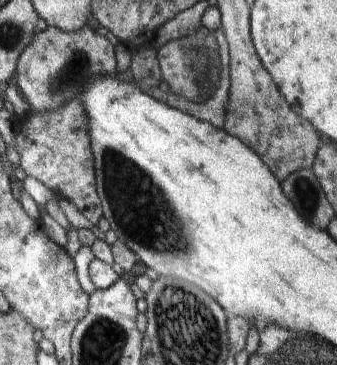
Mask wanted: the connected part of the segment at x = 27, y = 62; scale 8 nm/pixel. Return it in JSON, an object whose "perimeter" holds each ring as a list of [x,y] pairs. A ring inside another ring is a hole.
{"perimeter":[[[48,26],[44,31],[35,33],[32,43],[19,57],[16,67],[17,85],[30,105],[30,111],[34,113],[46,113],[62,107],[64,103],[72,99],[80,98],[82,89],[103,75],[116,76],[118,67],[115,61],[115,46],[110,44],[104,32],[97,32],[88,27],[82,27],[76,33],[66,33],[54,26]]]}

